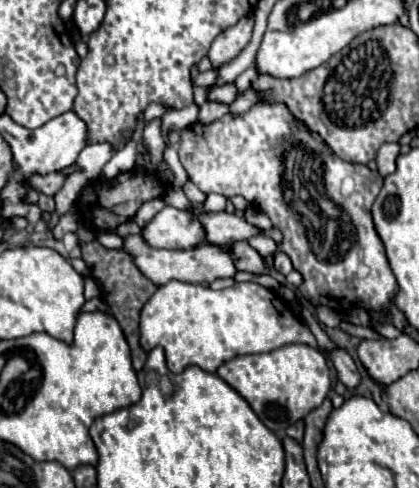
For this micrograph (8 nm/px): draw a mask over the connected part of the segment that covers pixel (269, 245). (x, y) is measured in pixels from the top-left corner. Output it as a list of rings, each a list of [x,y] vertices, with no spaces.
[[[257,236],[257,238],[247,238],[247,244],[251,248],[255,248],[261,256],[273,256],[275,254],[275,242],[271,238],[265,236]]]

